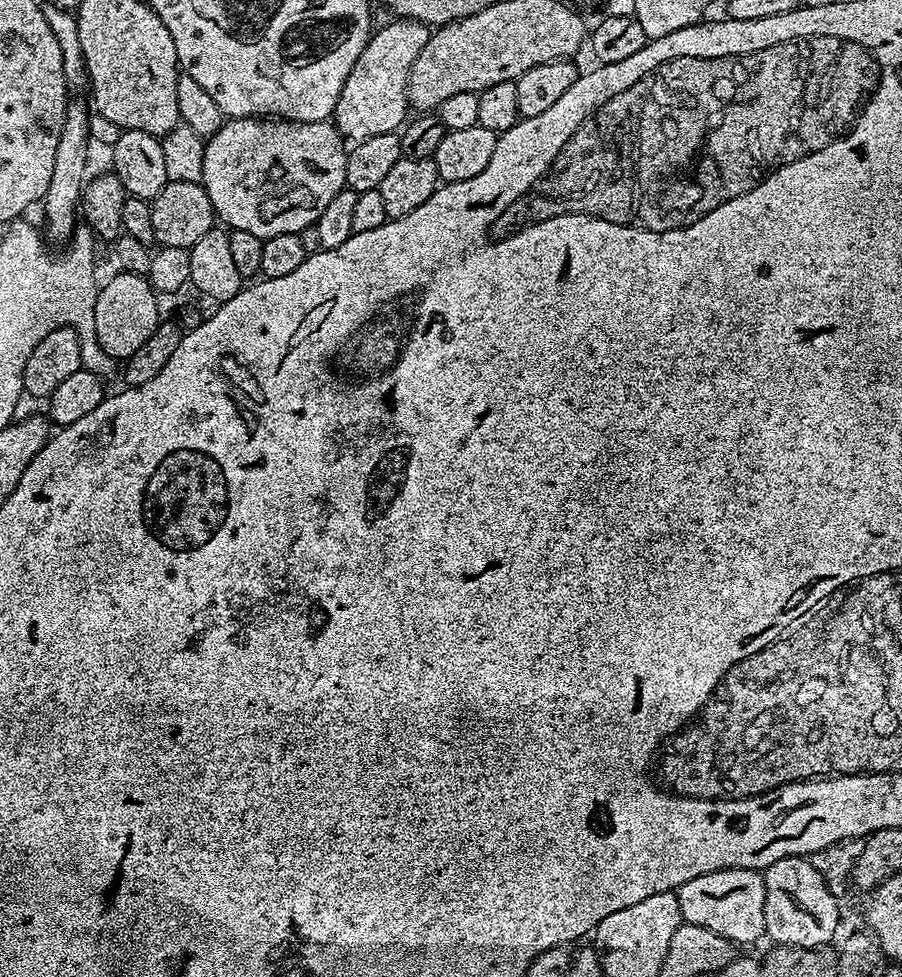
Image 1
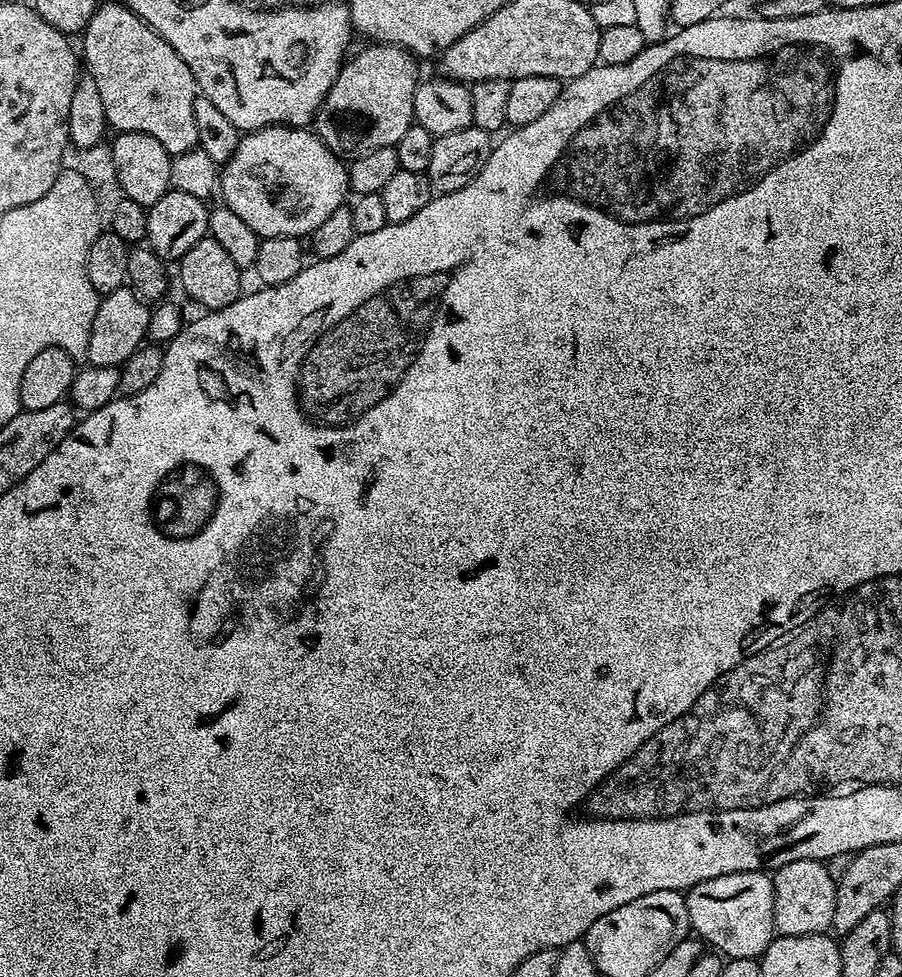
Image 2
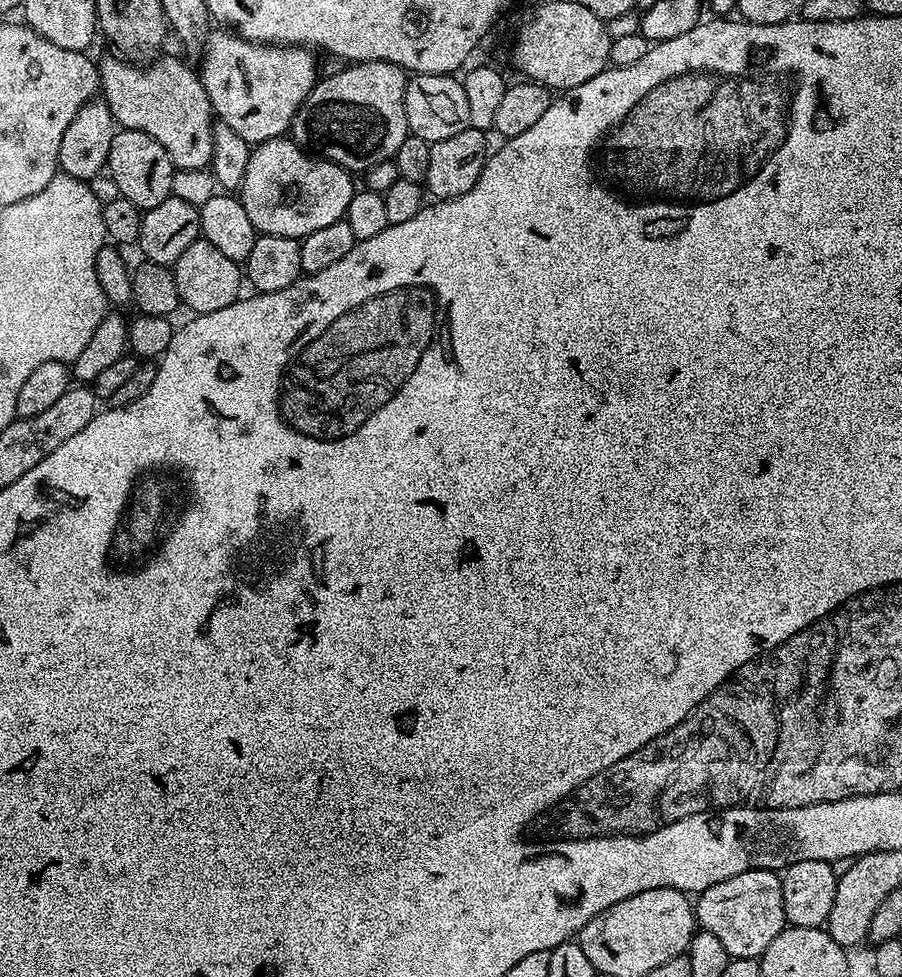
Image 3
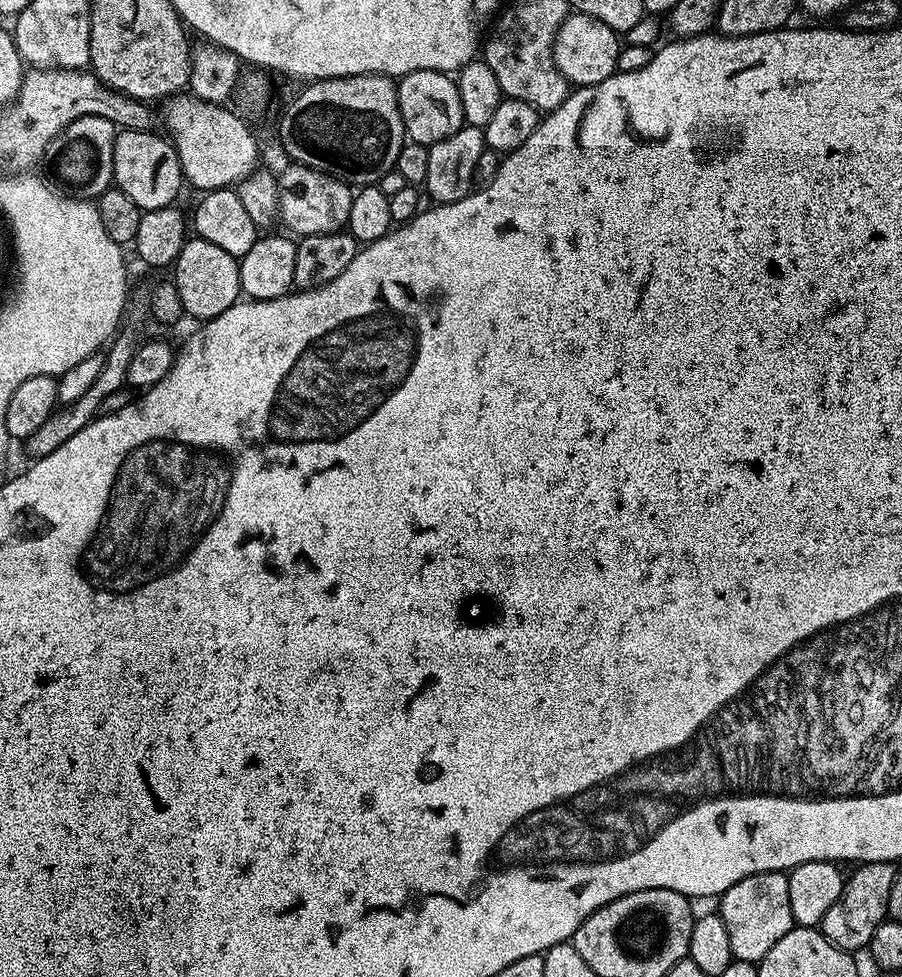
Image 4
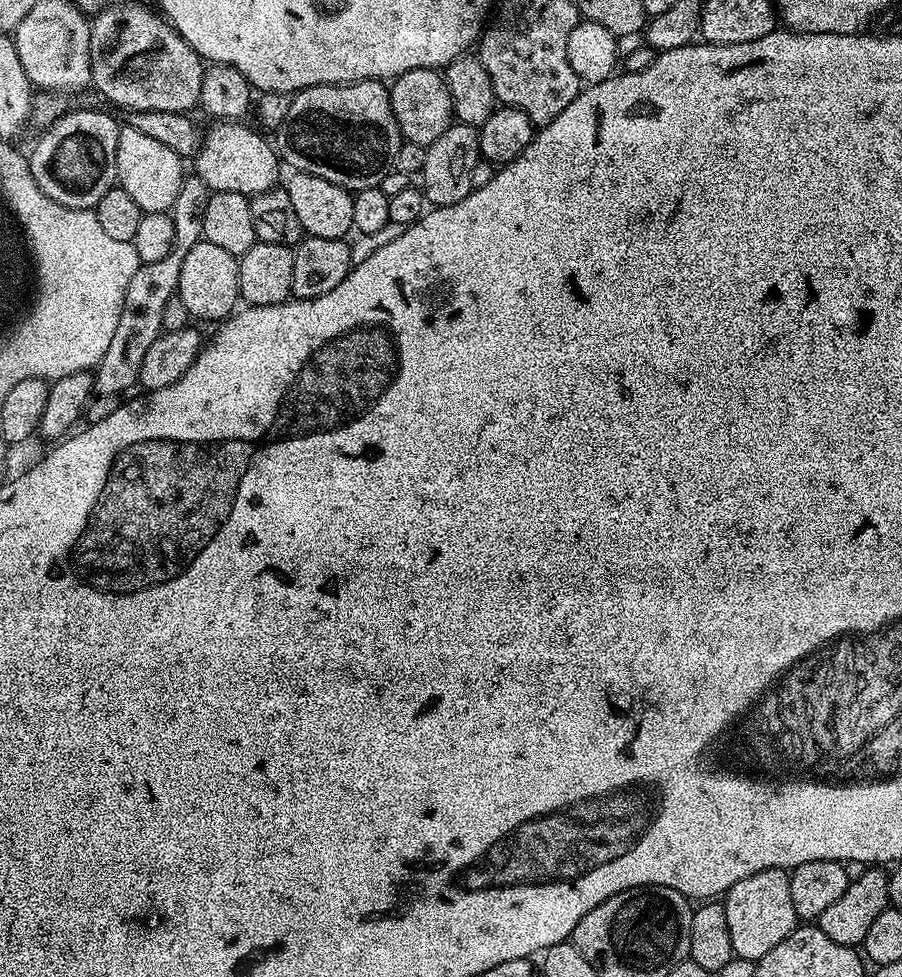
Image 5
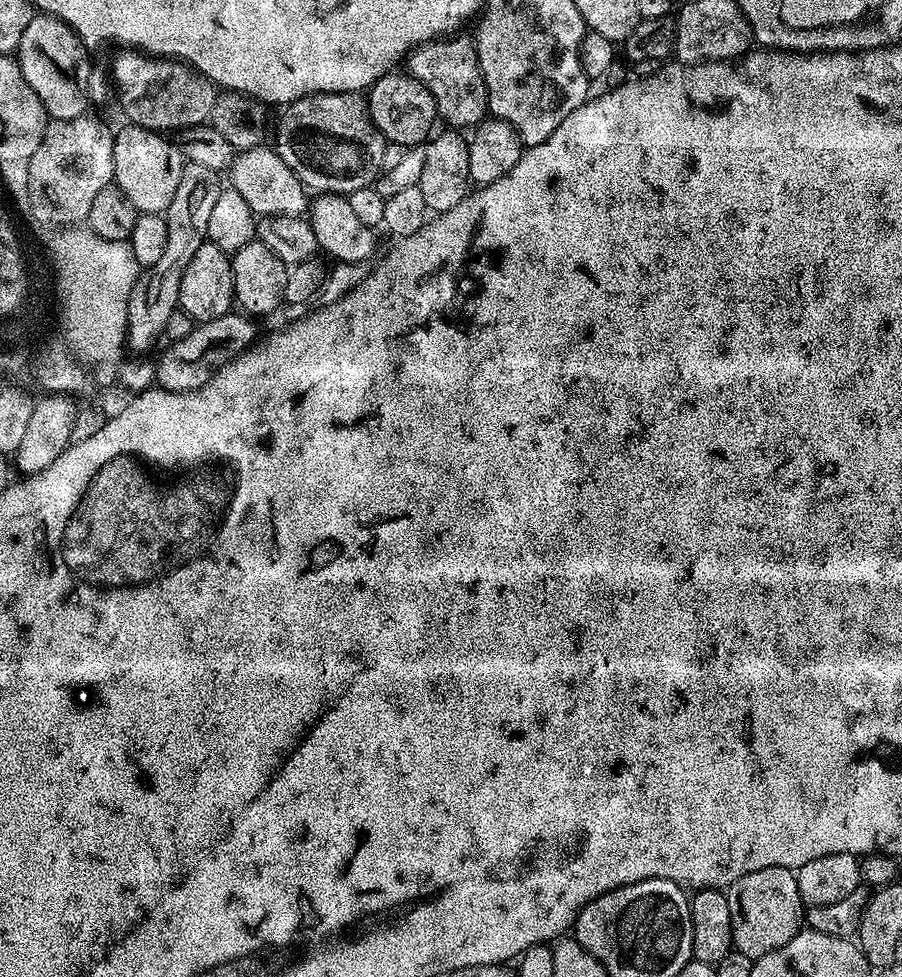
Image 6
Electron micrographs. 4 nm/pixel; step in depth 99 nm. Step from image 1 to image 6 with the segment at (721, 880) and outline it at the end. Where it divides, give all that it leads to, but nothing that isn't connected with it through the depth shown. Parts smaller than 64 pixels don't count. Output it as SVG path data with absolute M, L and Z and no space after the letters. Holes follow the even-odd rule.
M766 866L766 870L742 874L738 882L728 885L726 895L730 906L732 947L749 956L752 961L770 954L770 950L778 950L778 946L786 946L786 942L790 942L794 934L802 931L798 882L795 871L791 868Z

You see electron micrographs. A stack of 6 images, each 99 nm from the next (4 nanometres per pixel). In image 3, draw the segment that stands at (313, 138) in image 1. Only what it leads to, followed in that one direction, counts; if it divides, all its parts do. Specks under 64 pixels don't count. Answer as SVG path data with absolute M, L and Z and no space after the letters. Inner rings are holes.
M291 138L267 140L252 149L238 199L257 233L303 238L344 219L354 191L352 180L353 173L309 154Z

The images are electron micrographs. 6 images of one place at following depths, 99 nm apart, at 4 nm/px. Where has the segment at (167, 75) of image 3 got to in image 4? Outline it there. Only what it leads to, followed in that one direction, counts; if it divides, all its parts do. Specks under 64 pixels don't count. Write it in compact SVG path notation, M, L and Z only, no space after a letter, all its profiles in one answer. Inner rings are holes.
M191 94L171 95L163 104L163 131L176 148L180 169L189 185L192 183L199 190L227 188L257 167L256 140L251 130L239 120L241 117L235 111L232 113L228 106L211 104Z

